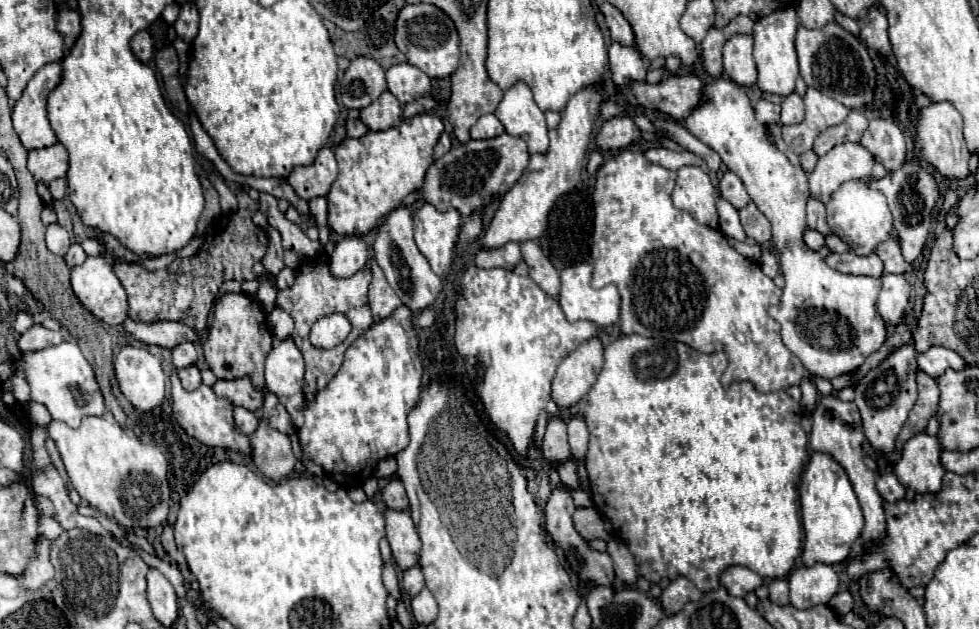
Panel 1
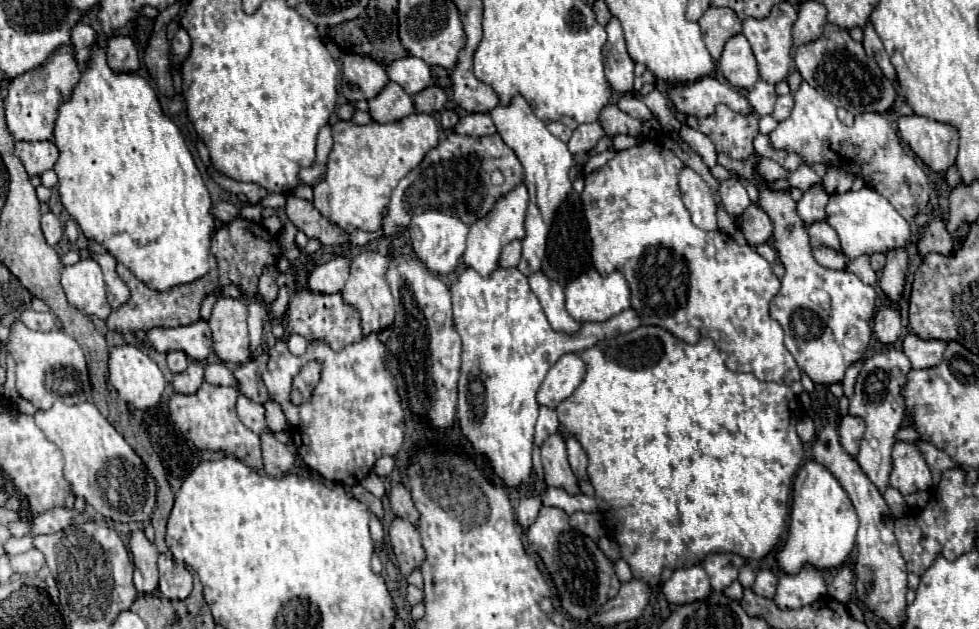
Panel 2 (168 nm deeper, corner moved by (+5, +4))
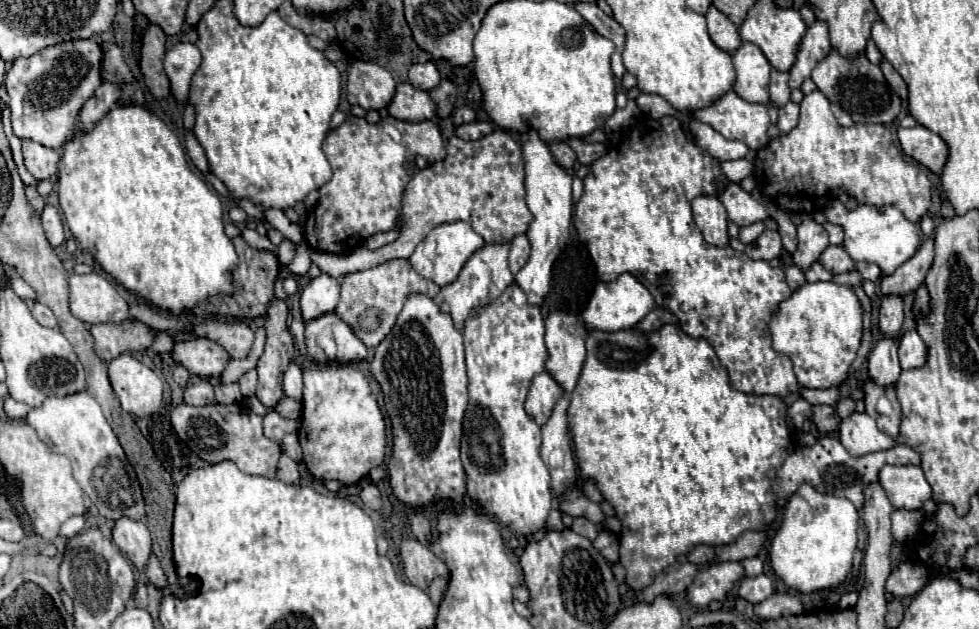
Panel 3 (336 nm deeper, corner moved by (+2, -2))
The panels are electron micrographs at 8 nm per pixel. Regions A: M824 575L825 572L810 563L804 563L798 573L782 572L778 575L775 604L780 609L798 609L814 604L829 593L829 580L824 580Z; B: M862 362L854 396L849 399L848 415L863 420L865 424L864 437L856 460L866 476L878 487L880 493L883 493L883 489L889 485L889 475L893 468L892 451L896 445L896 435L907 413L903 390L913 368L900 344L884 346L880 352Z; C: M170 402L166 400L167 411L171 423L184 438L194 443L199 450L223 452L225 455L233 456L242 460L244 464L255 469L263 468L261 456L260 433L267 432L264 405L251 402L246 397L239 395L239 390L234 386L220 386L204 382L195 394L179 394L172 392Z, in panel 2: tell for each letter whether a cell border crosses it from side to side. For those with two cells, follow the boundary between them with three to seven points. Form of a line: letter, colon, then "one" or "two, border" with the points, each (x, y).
A: one
B: one
C: two, border (239, 395), (235, 403), (236, 415), (251, 431), (259, 435)

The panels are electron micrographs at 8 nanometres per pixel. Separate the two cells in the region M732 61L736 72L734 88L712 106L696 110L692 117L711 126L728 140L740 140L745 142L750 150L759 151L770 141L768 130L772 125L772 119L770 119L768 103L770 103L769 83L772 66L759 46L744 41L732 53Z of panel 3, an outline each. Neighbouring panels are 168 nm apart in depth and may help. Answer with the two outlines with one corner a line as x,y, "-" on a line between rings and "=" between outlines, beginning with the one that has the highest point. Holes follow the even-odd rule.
742,41
732,53
736,72
734,90
747,102
770,103
769,83
772,66
759,46
=
734,90
724,94
724,96
713,103
712,106
702,110
696,110
696,112
692,114
692,117
711,126
713,130
716,130
716,132
722,134
723,137
728,138
728,140
740,140
740,142
745,142
750,150
759,151
761,148
766,147
770,141
768,130
772,125
772,119
770,119
768,104
747,102
747,100
737,95

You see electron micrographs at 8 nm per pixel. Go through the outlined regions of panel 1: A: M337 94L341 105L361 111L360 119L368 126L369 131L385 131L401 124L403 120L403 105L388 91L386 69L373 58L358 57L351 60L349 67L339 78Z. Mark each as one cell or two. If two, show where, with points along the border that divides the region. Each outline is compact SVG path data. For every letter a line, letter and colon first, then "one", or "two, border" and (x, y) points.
A: two, border (387, 91), (384, 91), (360, 110)

